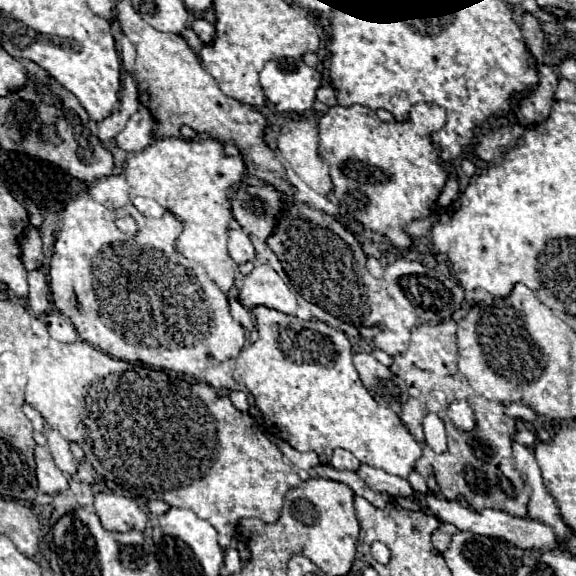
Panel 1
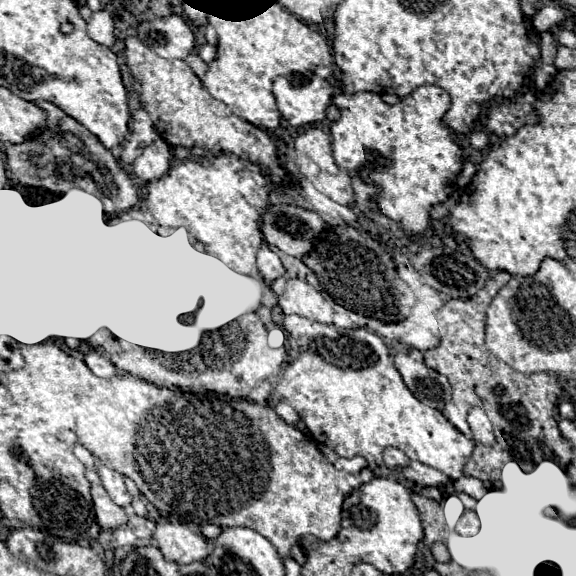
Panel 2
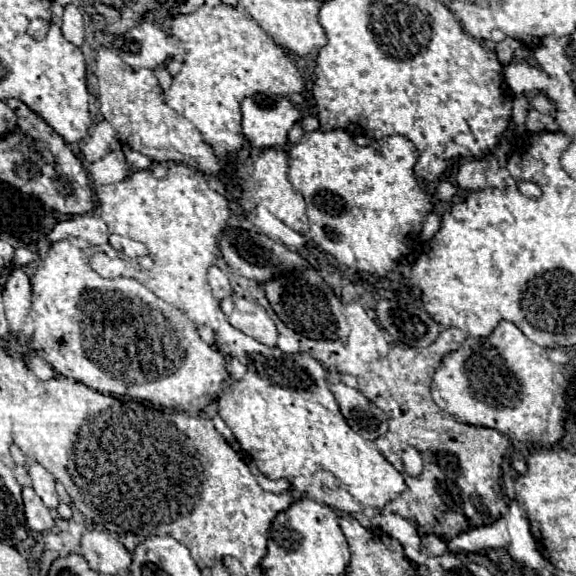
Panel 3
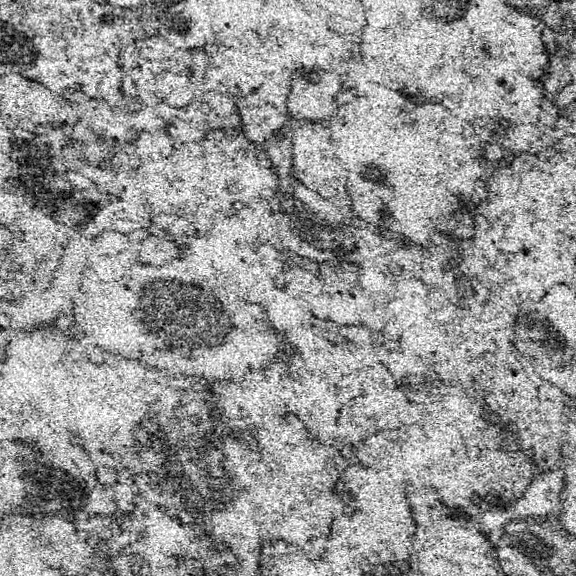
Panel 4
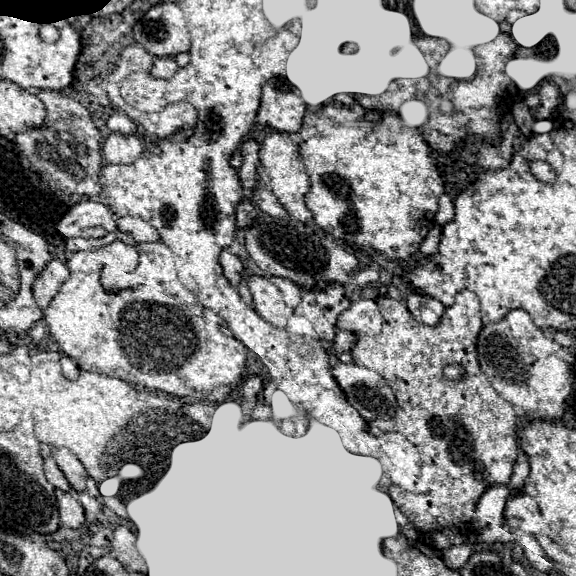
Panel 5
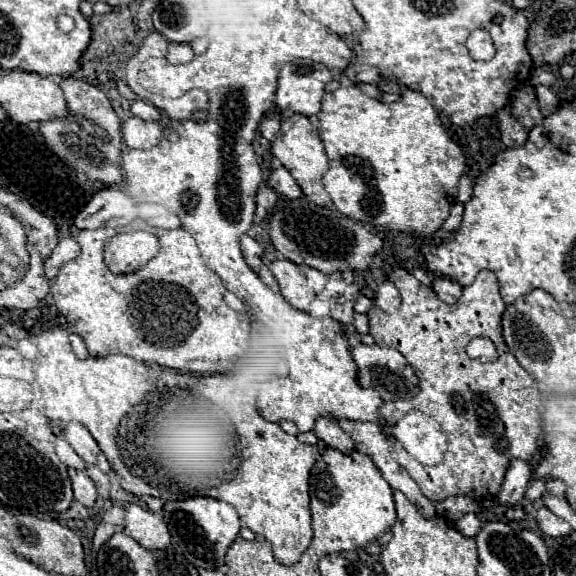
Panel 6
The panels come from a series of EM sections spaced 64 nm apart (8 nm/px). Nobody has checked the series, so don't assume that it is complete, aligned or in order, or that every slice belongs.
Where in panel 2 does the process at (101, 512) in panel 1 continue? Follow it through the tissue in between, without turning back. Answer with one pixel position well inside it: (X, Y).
(177, 543)

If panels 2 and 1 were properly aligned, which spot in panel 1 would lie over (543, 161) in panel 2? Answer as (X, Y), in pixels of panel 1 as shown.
(531, 190)

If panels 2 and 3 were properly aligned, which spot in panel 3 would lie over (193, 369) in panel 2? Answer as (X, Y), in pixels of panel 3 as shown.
(130, 381)

